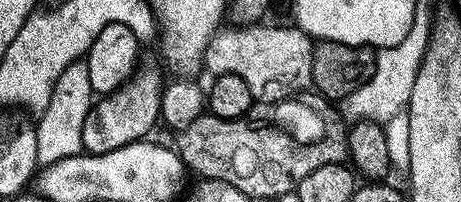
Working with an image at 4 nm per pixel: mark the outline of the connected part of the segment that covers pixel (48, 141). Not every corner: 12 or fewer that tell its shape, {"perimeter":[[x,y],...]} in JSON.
{"perimeter":[[79,59],[54,84],[35,124],[47,167],[84,151],[95,93]]}

